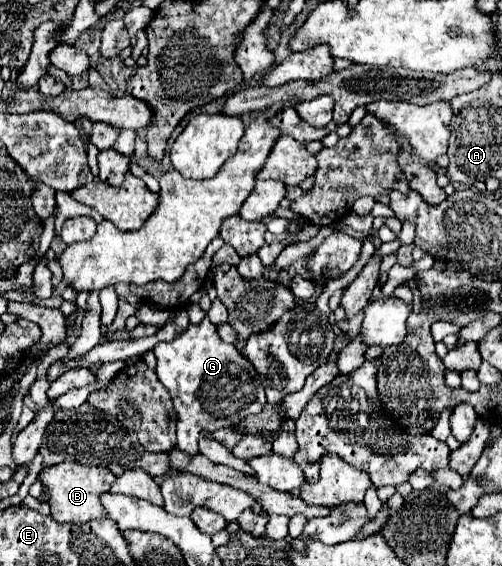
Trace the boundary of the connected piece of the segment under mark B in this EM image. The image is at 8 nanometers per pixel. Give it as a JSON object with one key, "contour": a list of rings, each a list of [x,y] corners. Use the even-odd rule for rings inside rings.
{"contour":[[[58,463],[52,467],[44,467],[38,475],[44,489],[48,489],[48,505],[52,511],[52,517],[58,523],[72,523],[82,525],[92,519],[106,517],[104,507],[100,505],[98,495],[102,491],[110,491],[110,485],[114,483],[114,475],[106,467],[94,467],[94,465],[82,465],[82,463]]]}

